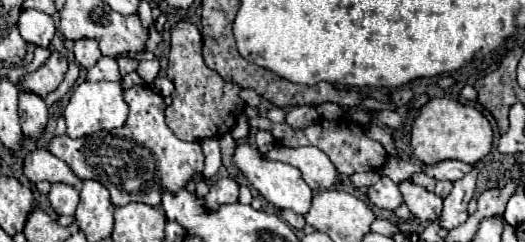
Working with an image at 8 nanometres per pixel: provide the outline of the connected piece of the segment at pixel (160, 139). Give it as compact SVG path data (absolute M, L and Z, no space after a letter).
M137 85L123 93L129 105L129 117L121 129L109 131L109 137L93 135L87 137L87 157L85 157L85 137L71 139L67 135L53 137L49 151L63 159L79 179L97 179L111 193L113 205L127 205L131 201L147 203L151 207L161 205L161 195L165 191L181 191L195 173L203 171L203 151L199 143L185 143L173 135L165 125L165 101L149 85Z

